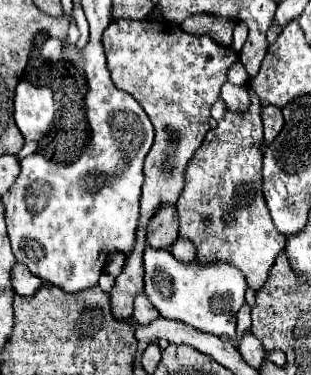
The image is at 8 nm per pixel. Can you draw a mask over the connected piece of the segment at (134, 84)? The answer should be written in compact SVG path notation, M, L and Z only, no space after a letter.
M113 19L103 33L103 47L105 47L107 67L115 87L133 95L139 101L139 105L145 109L145 113L149 115L155 127L155 143L149 155L145 157L145 169L143 169L145 183L141 193L141 213L139 213L135 247L127 253L125 267L121 275L115 277L115 287L109 293L115 317L131 319L133 299L143 289L143 251L147 247L147 225L163 205L175 205L177 199L181 197L183 185L185 185L185 167L193 157L193 153L199 149L205 133L209 131L209 123L207 123L207 119L211 117L209 109L219 99L221 85L227 81L227 71L233 63L239 61L239 53L235 53L233 47L223 47L215 43L209 35L193 37L191 33L185 33L181 25L175 25L175 23L135 21L135 19Z

